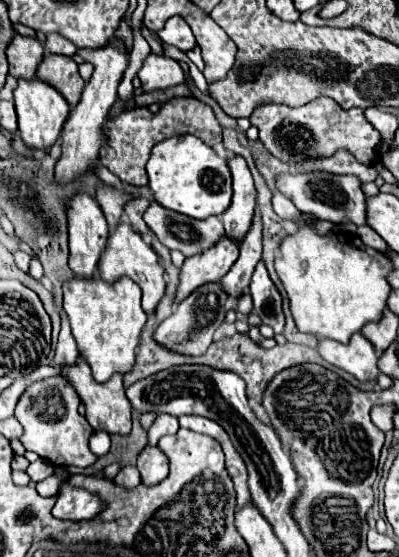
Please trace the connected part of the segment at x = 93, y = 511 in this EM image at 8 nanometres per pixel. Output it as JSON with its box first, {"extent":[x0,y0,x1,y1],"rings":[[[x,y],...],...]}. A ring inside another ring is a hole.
{"extent":[51,478,107,520],"rings":[[[63,478],[59,484],[59,496],[51,510],[51,514],[59,520],[91,520],[99,516],[107,504],[85,488],[77,488],[69,484],[69,478]]]}

